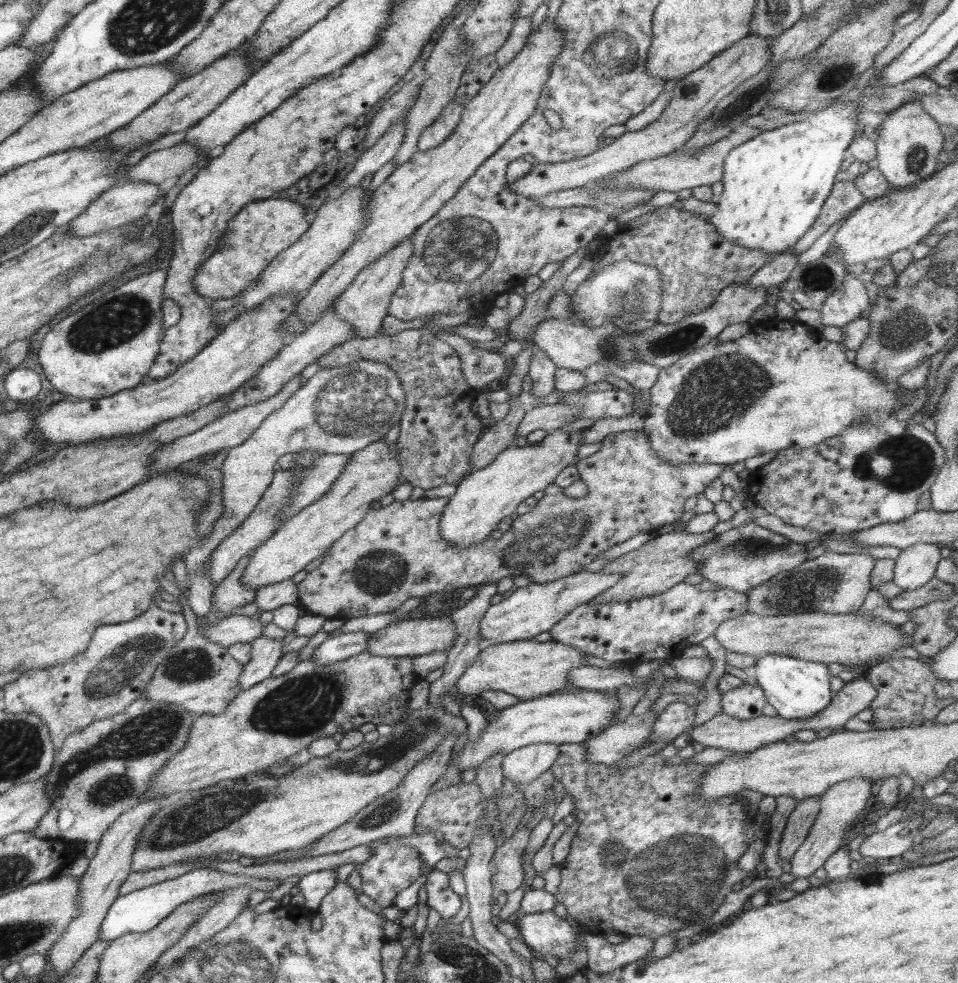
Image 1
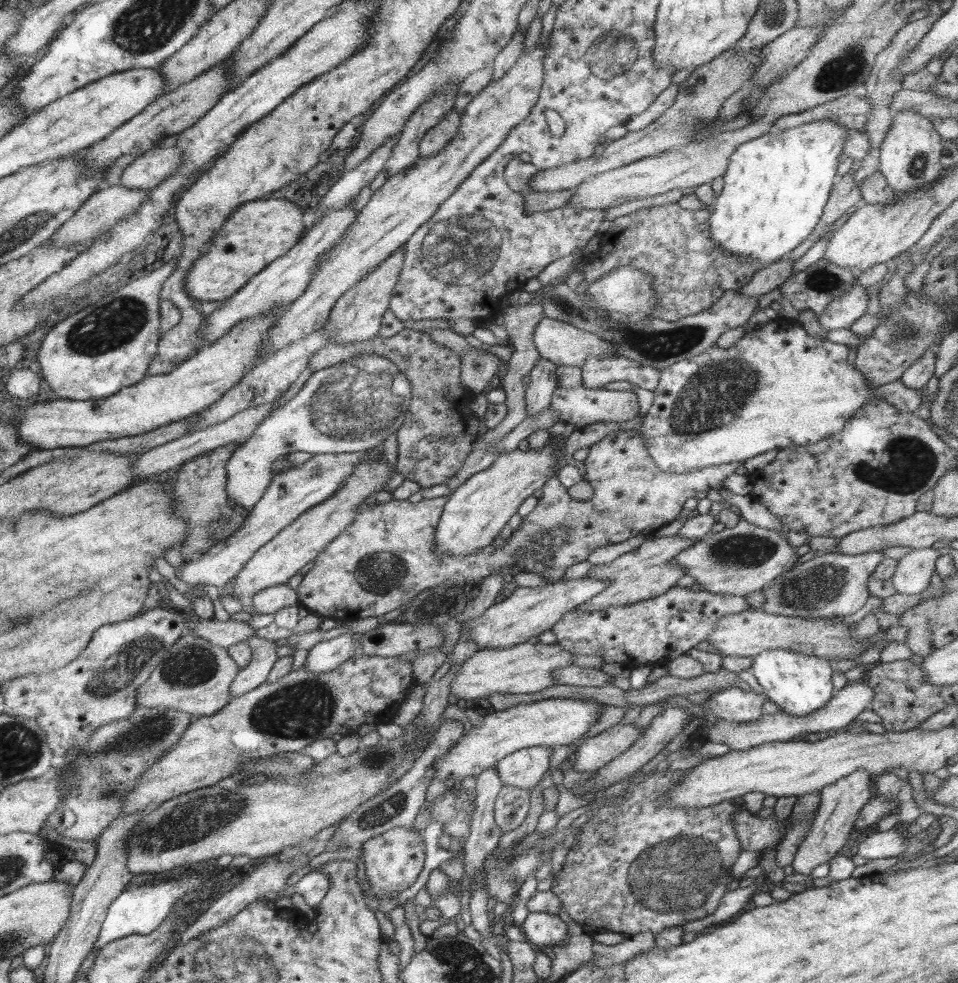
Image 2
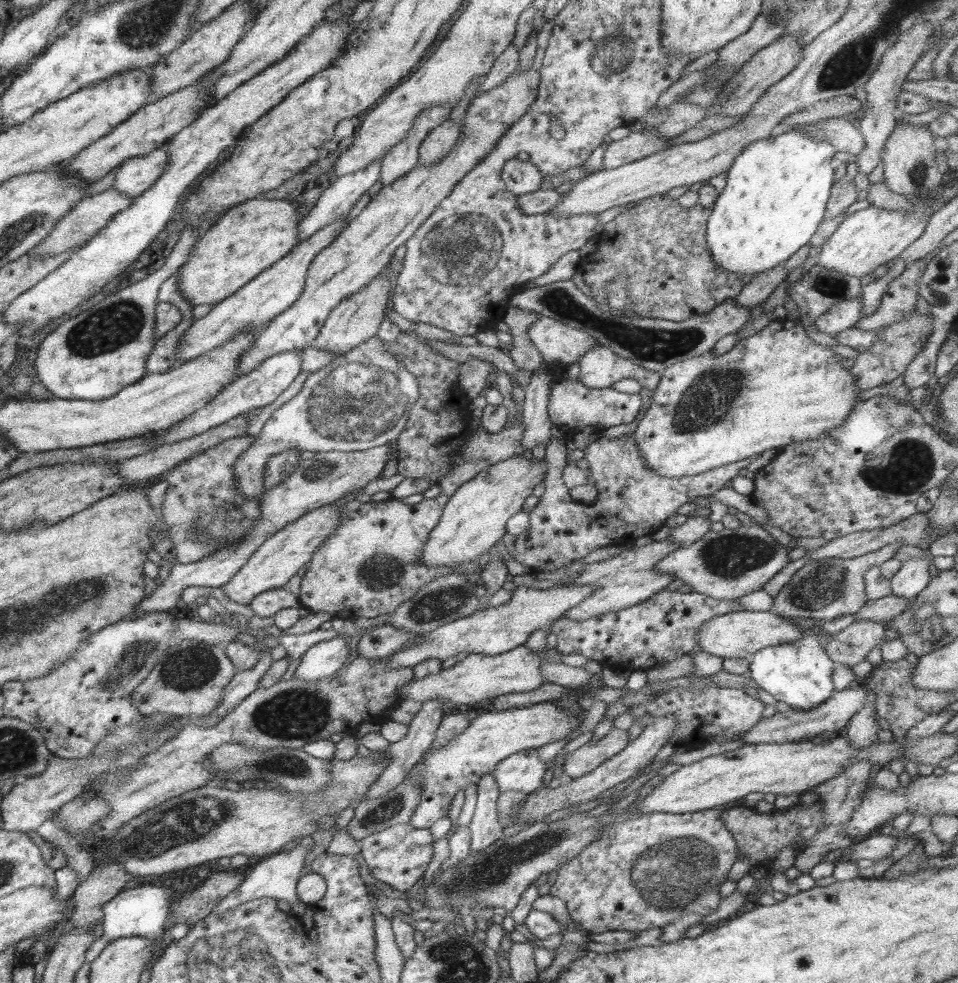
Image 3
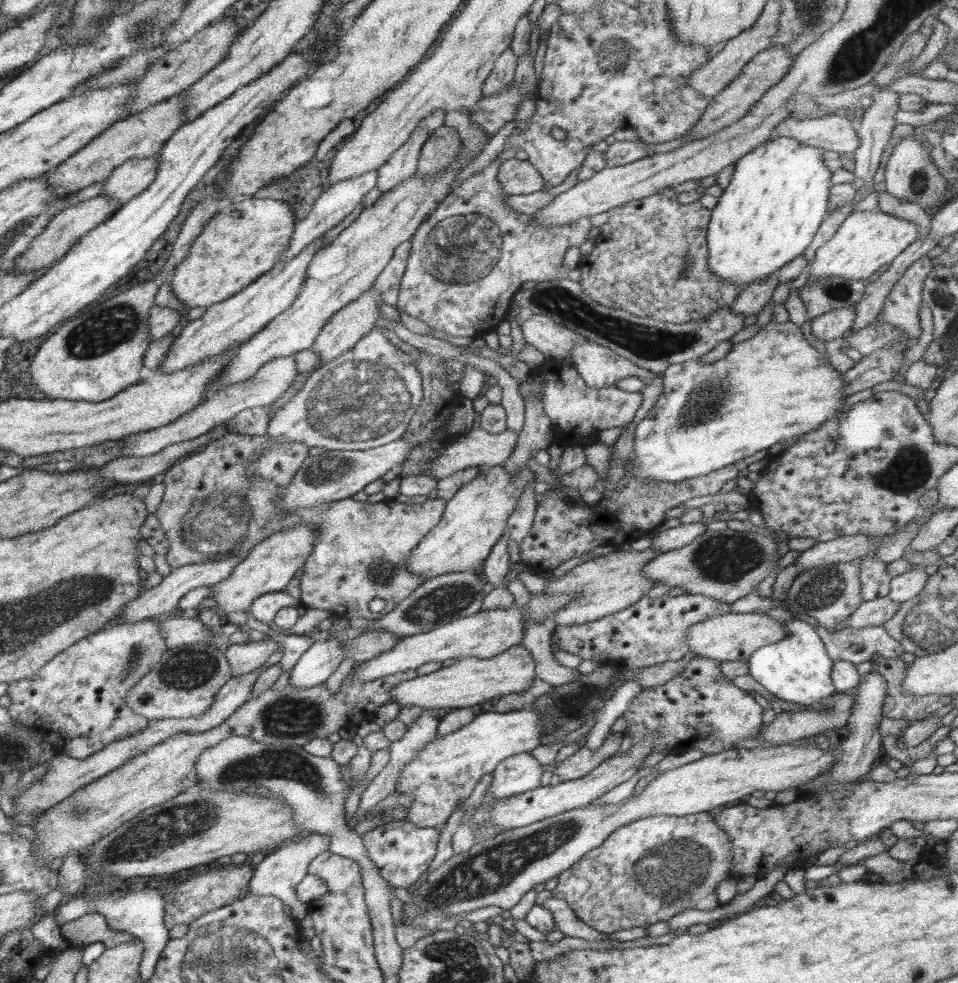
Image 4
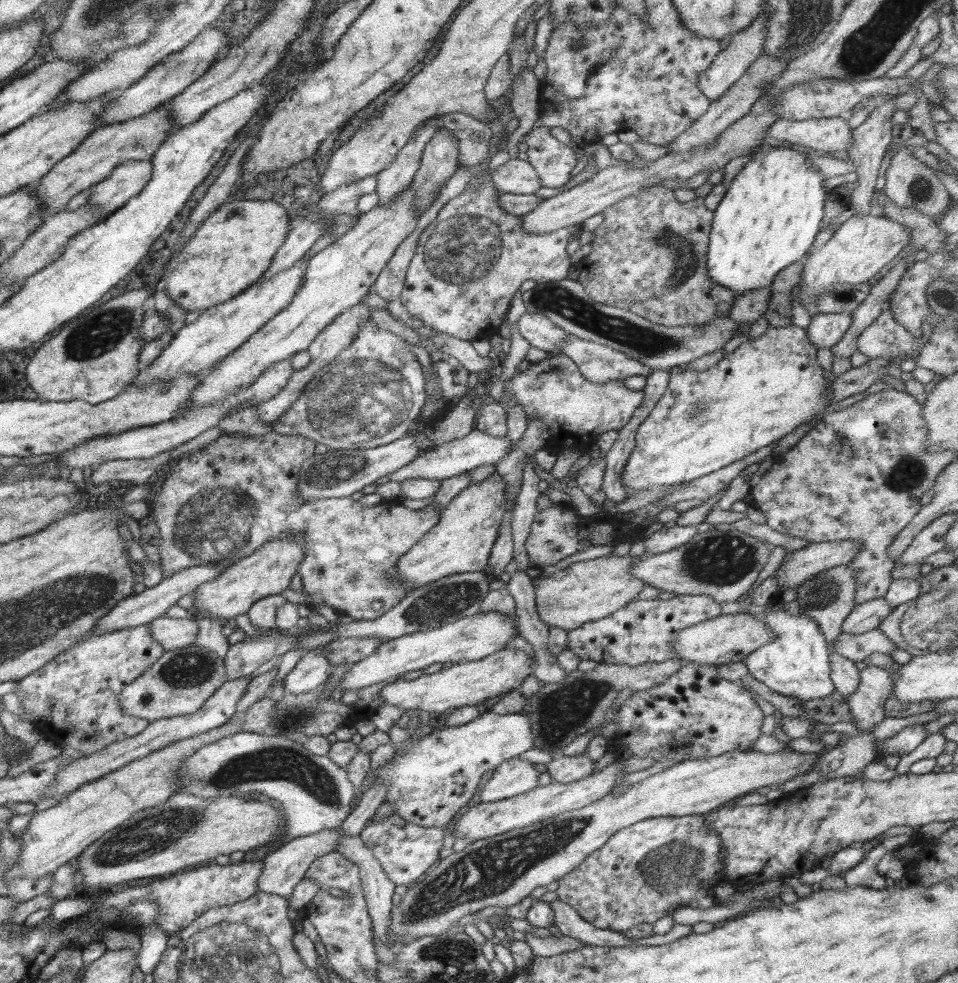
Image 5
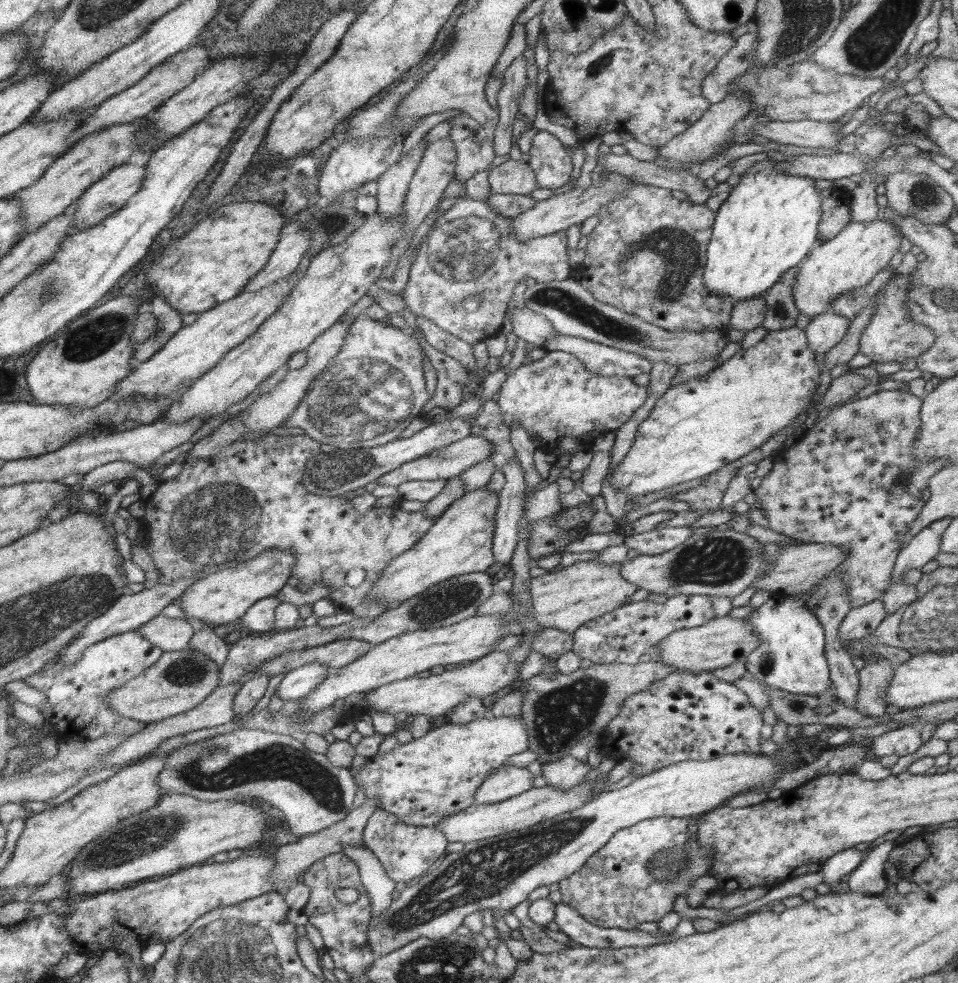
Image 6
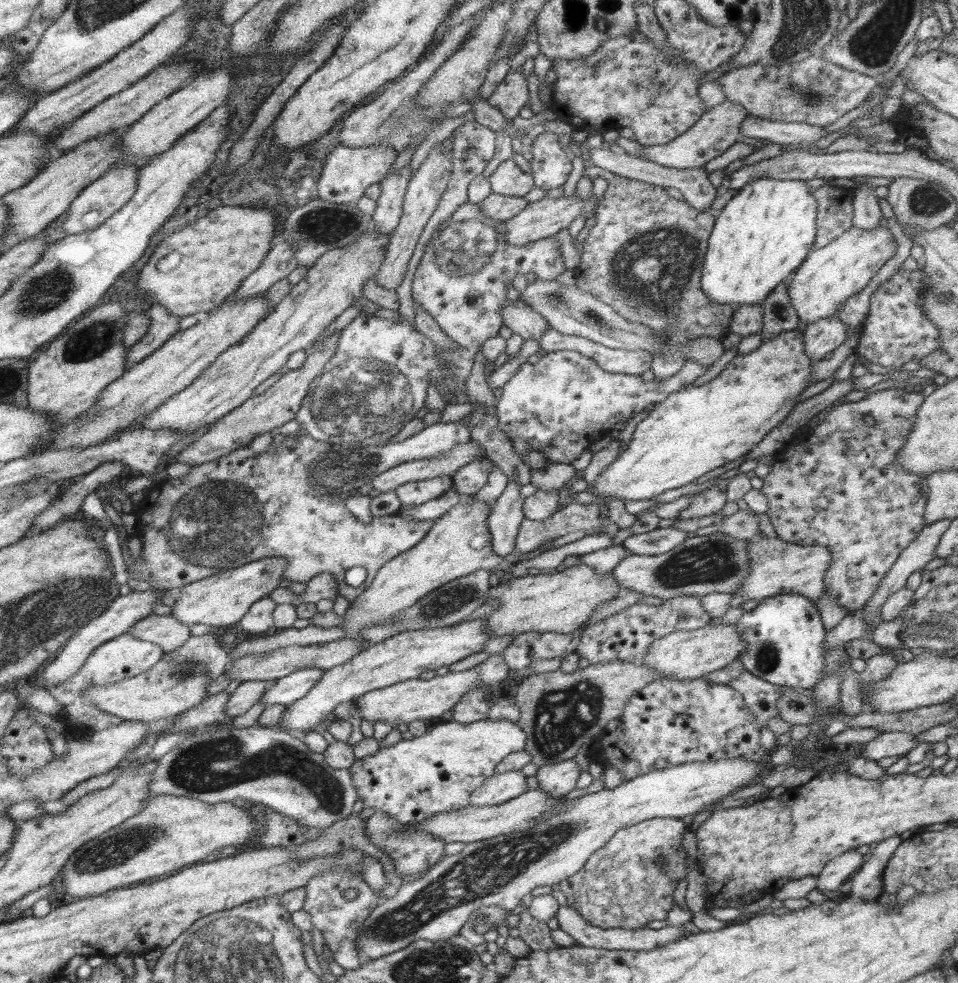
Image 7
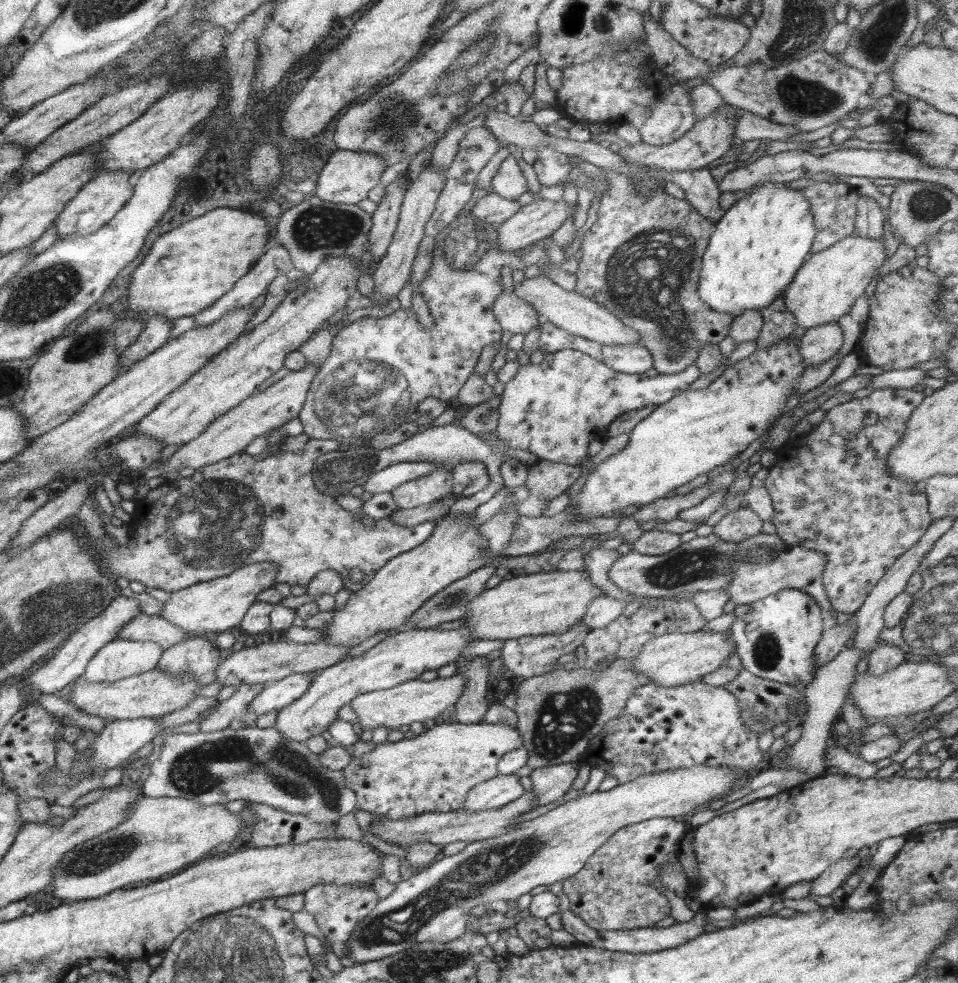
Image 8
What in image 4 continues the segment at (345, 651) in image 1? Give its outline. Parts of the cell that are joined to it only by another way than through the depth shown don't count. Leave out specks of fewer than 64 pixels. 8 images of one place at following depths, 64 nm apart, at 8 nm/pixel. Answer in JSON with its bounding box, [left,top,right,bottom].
[288,636,345,688]

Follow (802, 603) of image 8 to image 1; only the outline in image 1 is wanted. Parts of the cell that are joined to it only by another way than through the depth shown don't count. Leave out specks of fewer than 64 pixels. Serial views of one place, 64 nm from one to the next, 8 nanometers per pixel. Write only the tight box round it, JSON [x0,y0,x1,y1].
[756,654,833,720]

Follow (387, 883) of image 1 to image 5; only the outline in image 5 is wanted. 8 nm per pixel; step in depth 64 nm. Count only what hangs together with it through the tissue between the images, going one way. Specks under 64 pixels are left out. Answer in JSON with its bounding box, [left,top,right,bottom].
[360,814,445,886]

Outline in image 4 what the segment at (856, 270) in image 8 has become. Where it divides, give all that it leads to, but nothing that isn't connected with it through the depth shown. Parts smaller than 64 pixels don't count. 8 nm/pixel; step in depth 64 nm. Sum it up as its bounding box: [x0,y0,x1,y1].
[809,210,918,282]

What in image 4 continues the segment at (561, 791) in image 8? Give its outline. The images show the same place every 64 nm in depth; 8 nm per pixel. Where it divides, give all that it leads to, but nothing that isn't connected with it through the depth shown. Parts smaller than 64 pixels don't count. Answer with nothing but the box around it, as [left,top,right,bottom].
[556,732,623,781]

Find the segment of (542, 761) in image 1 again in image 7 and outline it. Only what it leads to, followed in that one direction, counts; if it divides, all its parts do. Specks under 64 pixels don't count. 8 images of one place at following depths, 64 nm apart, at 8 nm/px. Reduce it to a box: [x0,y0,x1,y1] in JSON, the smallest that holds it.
[470,771,528,806]

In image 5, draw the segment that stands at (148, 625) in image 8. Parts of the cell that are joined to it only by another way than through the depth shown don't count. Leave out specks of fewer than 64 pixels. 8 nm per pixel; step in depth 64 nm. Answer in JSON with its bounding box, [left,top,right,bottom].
[149,614,199,651]

